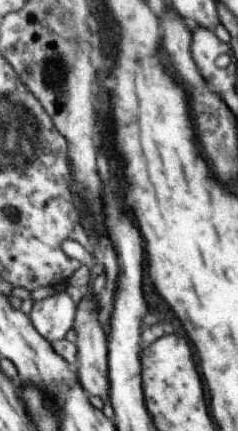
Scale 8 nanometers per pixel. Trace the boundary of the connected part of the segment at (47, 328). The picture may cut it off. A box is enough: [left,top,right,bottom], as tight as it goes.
[30,286,78,343]

